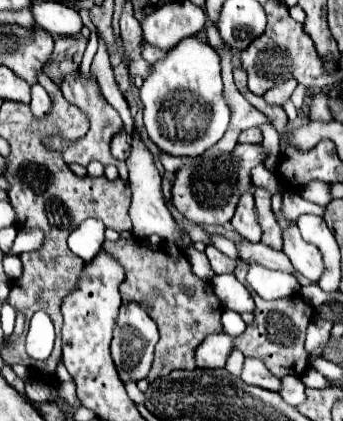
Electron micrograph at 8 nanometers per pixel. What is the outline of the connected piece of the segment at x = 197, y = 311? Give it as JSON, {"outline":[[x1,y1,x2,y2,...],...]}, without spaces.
{"outline":[[119,239,103,245,105,253,115,257,125,269,125,281,119,285,123,303,139,303,159,325,161,337,155,345,155,363,149,381,165,377,175,369,195,369,195,345,211,333,221,333,221,313,225,311,213,291,211,281,203,281,191,271,191,263,177,245,151,245,141,239]]}

